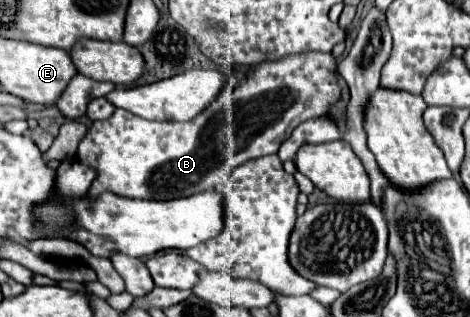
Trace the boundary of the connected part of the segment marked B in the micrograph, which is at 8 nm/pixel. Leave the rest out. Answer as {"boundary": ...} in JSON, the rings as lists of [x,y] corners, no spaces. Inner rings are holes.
{"boundary":[[[310,52],[292,54],[280,60],[266,60],[246,74],[246,82],[242,82],[242,86],[224,86],[218,94],[218,100],[214,100],[216,104],[210,104],[206,110],[202,110],[202,114],[198,114],[198,118],[192,118],[190,122],[152,122],[116,108],[108,120],[94,122],[90,126],[90,132],[78,146],[76,158],[98,170],[98,178],[88,190],[90,196],[98,196],[108,190],[126,198],[184,198],[222,184],[236,166],[248,162],[250,158],[276,154],[280,144],[298,124],[328,114],[330,106],[340,100],[340,94],[334,54]]]}

